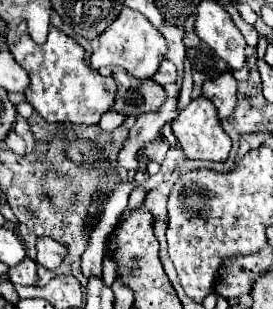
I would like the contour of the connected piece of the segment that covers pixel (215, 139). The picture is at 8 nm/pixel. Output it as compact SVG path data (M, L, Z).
M196 97L172 121L172 131L188 159L224 161L230 153L230 137L220 125L214 103Z

